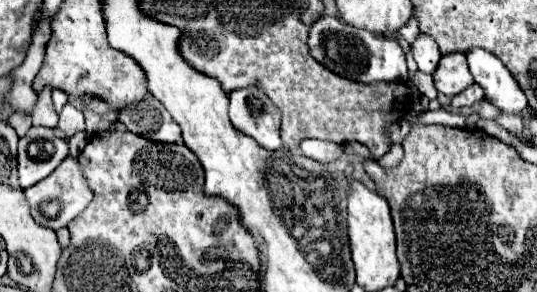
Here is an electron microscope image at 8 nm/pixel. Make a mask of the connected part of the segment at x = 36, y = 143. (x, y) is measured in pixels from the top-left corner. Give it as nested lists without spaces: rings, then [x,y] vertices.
[[[30,127],[30,131],[18,143],[18,175],[20,175],[20,187],[22,189],[28,189],[34,183],[42,181],[66,157],[68,157],[68,143],[62,137],[56,137],[50,127]]]

